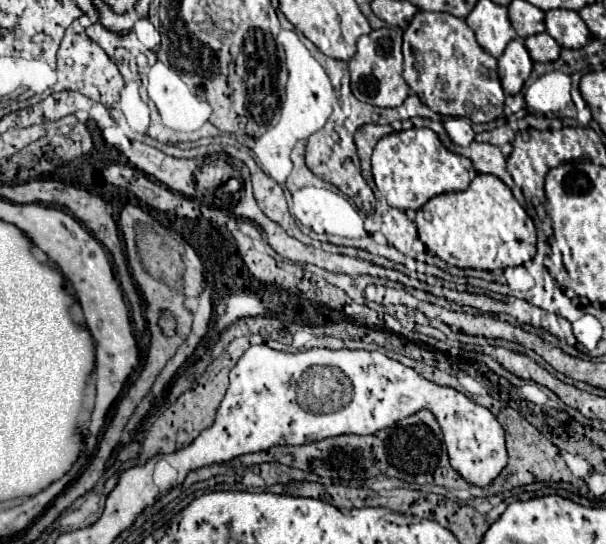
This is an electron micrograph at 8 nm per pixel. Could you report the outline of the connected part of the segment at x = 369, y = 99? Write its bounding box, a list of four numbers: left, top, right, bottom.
[350,29,410,107]

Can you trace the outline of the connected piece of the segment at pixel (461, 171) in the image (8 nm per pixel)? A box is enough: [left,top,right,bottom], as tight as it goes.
[372,127,472,209]

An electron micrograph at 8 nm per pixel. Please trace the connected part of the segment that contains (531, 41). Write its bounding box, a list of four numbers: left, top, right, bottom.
[524,33,560,63]

